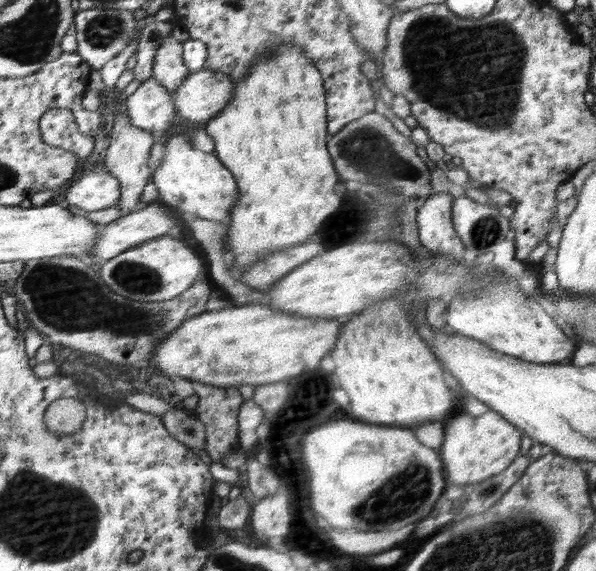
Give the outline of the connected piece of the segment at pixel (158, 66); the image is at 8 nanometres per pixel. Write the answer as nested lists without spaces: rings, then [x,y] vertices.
[[[170,34],[159,44],[153,62],[152,78],[173,95],[190,74],[183,61],[183,43],[177,34]]]

